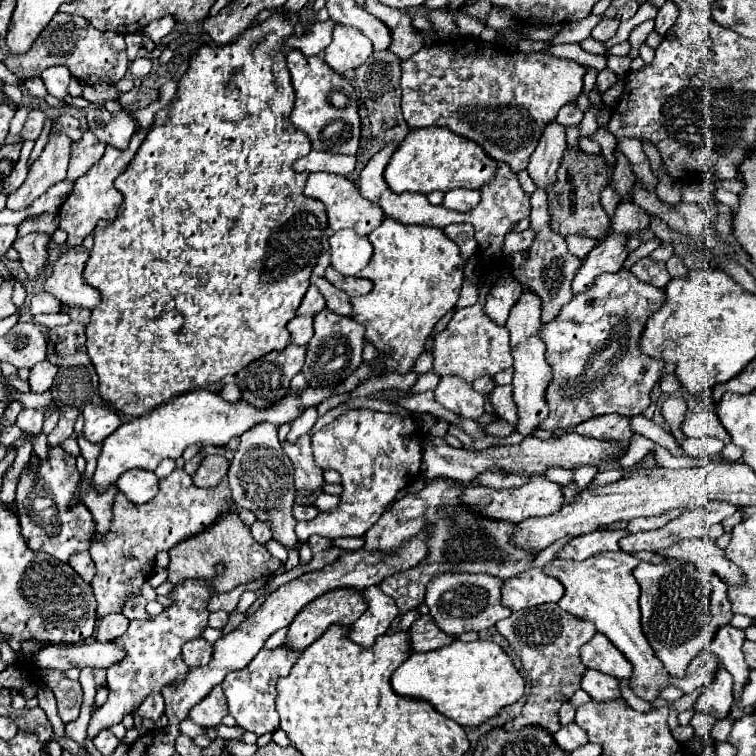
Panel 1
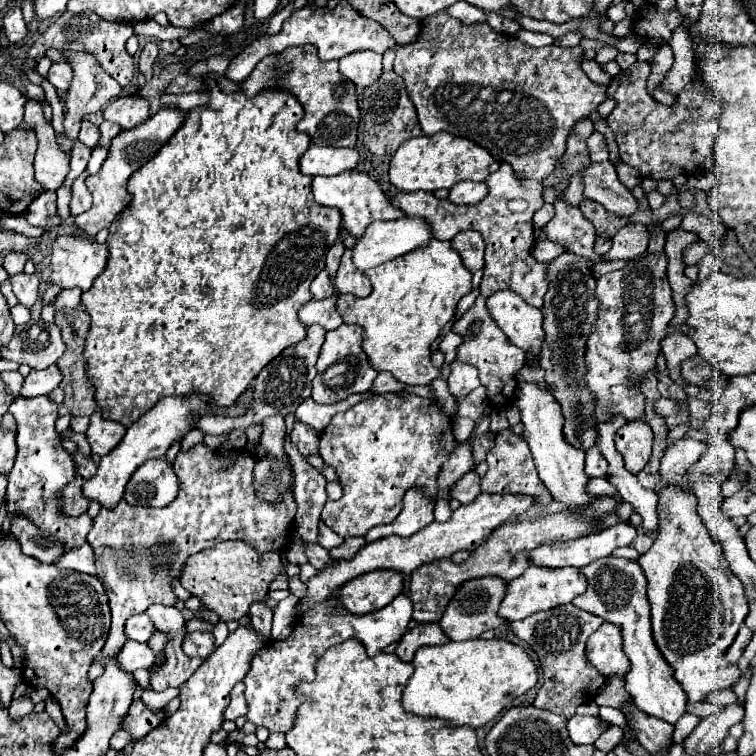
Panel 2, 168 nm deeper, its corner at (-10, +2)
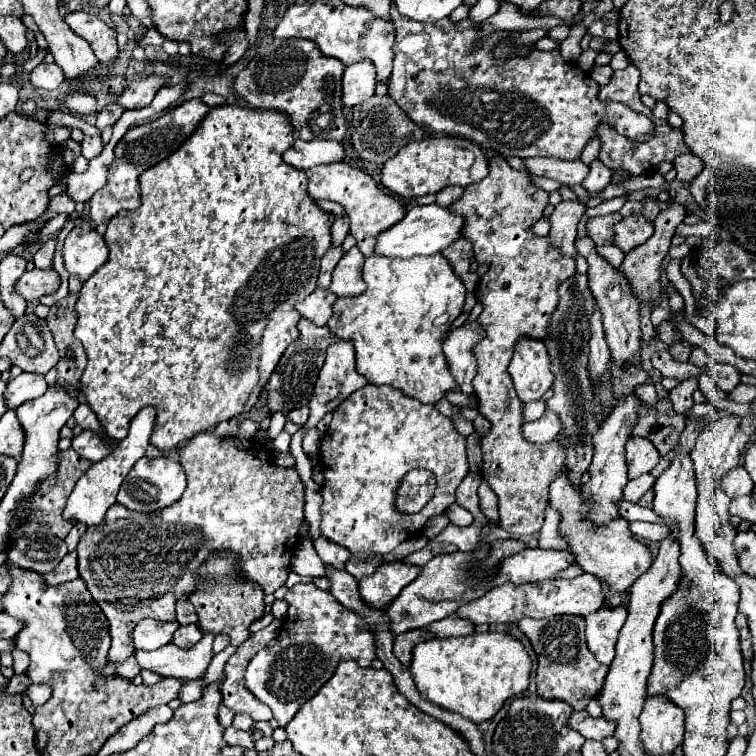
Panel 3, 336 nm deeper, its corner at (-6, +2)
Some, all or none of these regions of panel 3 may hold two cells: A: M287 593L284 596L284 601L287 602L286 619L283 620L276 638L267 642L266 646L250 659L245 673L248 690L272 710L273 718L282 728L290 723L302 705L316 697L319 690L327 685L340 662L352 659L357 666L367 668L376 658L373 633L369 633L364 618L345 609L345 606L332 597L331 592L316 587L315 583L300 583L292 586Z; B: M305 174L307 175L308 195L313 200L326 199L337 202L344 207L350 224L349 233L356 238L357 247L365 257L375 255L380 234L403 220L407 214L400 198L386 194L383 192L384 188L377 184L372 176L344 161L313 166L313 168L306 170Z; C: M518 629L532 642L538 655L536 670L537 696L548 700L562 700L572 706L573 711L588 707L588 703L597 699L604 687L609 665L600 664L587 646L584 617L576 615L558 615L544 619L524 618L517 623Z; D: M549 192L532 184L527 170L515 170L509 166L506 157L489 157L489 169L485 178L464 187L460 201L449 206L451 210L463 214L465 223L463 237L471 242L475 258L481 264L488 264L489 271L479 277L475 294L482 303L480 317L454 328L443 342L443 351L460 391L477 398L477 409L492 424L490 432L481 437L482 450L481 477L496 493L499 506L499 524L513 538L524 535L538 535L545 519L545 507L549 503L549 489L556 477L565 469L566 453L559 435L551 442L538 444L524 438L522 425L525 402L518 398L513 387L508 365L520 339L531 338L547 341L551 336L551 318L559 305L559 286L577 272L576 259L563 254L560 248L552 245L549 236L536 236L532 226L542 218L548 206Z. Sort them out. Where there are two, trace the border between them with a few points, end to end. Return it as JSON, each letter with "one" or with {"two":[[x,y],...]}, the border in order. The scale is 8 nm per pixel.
{"A":"one","B":"one","C":"one","D":{"two":[[477,319],[486,335],[474,349],[477,366],[472,380],[472,395]]}}

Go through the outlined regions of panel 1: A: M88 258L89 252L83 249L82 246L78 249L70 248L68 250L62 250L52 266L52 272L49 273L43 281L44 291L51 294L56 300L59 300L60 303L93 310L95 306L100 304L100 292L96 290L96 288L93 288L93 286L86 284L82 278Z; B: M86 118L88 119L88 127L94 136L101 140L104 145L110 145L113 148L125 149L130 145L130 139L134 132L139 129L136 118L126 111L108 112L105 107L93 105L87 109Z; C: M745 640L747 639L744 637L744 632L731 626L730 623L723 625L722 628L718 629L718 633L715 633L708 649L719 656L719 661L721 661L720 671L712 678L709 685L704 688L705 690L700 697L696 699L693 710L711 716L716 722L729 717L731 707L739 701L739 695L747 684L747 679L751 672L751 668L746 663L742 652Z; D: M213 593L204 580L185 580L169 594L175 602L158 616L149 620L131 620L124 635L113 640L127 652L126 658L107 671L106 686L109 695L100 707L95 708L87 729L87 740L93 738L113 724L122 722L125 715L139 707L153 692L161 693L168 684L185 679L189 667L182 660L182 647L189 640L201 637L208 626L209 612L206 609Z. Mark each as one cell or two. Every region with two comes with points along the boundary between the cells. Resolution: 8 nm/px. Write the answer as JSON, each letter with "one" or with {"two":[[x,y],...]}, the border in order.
{"A":"one","B":"one","C":{"two":[[721,667],[732,676],[732,699],[735,702]]},"D":"one"}

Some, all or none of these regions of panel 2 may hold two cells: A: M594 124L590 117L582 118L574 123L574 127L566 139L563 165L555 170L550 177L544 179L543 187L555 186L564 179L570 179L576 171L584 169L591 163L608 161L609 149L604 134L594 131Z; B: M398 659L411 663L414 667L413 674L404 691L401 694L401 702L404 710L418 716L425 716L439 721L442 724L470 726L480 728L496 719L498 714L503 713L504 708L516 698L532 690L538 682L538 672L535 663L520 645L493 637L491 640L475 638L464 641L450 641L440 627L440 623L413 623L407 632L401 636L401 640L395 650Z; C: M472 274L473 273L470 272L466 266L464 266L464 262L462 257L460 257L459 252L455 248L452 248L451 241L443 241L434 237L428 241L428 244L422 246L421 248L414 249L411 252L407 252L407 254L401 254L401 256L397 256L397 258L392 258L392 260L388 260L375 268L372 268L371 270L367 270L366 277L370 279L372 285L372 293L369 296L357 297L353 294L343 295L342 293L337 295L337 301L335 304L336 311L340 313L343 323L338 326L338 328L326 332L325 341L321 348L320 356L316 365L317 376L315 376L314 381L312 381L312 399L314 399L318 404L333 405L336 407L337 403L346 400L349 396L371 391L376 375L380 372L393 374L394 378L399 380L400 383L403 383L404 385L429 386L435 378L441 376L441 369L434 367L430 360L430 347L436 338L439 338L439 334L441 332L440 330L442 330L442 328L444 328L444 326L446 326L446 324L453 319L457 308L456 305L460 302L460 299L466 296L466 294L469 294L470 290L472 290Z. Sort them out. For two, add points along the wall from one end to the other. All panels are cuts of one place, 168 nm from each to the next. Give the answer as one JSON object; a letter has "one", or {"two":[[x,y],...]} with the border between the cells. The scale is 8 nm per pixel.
{"A":{"two":[[593,130],[585,140],[588,157],[591,162]]},"B":{"two":[[449,641],[439,645],[422,645],[413,654],[411,662]]},"C":{"two":[[343,323],[356,323],[361,327],[363,330],[361,347],[371,366],[377,372]]}}

